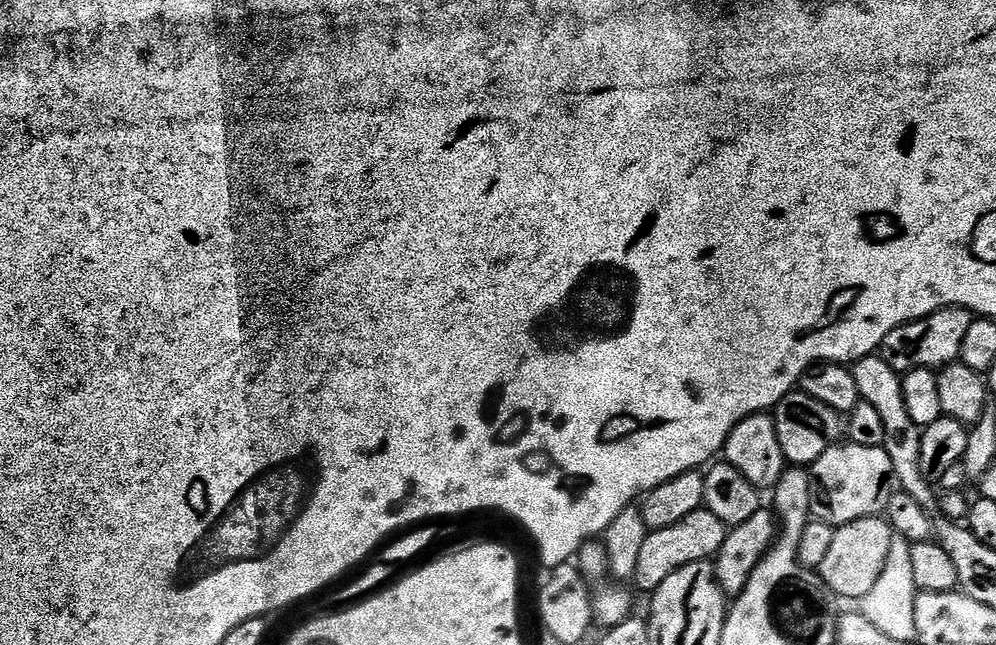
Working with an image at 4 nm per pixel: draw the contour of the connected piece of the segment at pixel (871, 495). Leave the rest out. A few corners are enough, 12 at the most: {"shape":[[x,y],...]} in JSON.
{"shape":[[837,442],[810,466],[811,515],[879,516],[894,491],[884,447]]}

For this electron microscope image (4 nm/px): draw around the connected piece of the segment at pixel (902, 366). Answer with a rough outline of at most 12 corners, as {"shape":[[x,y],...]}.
{"shape":[[939,308],[886,334],[901,374],[959,361],[974,316]]}

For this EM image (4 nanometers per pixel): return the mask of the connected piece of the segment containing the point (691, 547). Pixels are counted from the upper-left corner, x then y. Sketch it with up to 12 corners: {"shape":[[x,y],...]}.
{"shape":[[707,508],[649,531],[634,584],[645,594],[711,561],[729,529]]}

